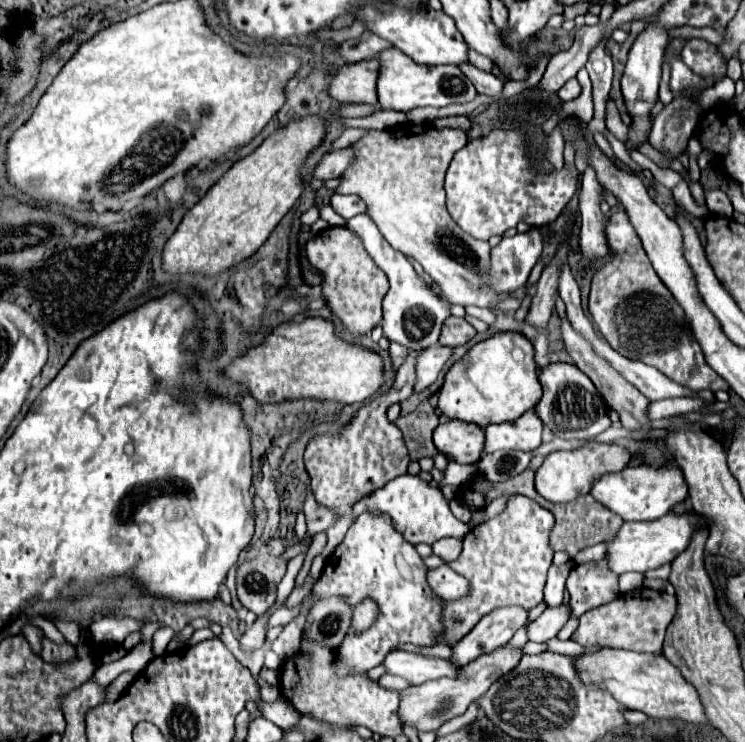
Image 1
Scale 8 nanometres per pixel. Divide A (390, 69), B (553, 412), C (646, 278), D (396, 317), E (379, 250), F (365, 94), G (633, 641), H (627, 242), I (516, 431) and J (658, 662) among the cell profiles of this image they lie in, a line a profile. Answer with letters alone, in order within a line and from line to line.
A
B
C H
D E
F
G
I
J

